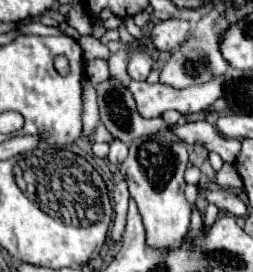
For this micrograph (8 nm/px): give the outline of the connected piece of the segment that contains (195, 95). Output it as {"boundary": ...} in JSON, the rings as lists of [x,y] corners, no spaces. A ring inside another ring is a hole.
{"boundary":[[[213,79],[203,85],[193,85],[187,89],[173,89],[169,85],[149,85],[147,81],[131,81],[129,91],[137,103],[137,113],[145,119],[161,117],[169,109],[177,109],[179,113],[197,113],[207,109],[215,99],[221,97],[223,83],[227,79]]]}

